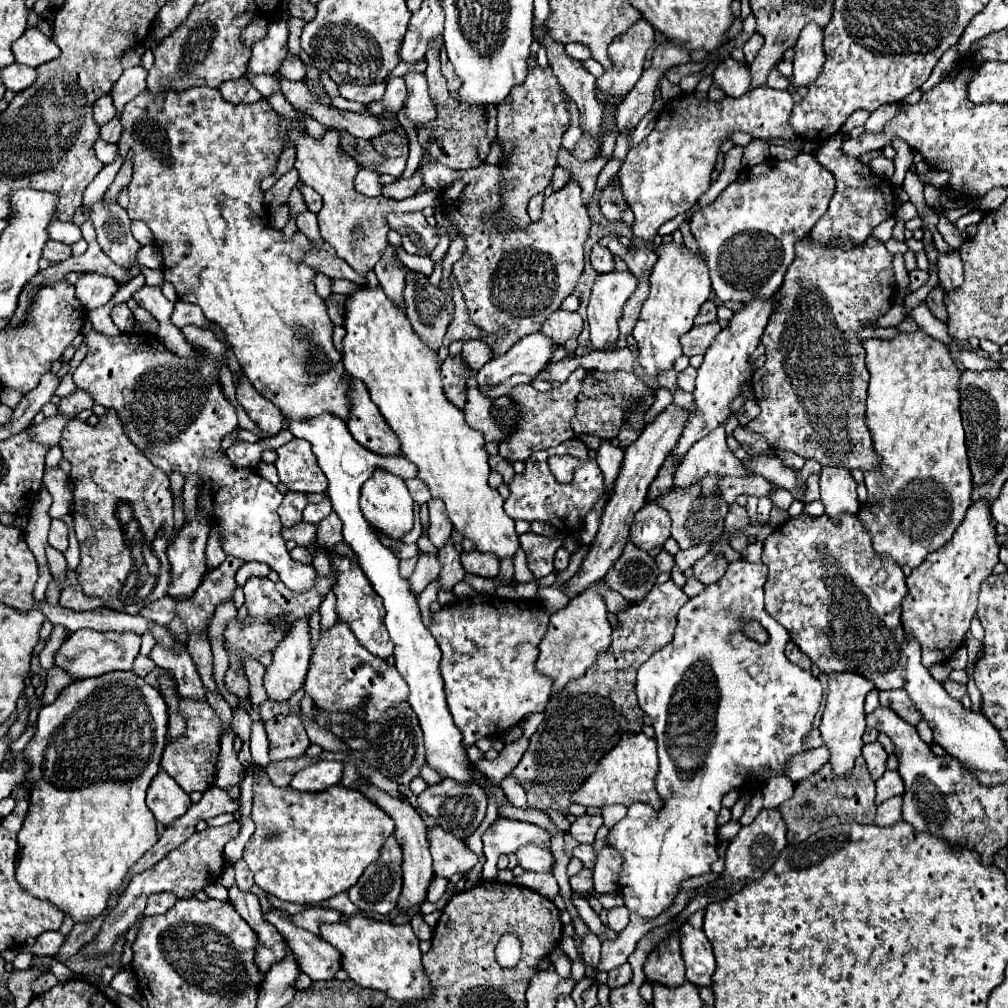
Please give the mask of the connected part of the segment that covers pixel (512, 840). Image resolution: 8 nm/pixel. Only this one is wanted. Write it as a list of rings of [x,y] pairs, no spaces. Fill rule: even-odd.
[[[498,818],[484,834],[484,880],[494,880],[498,876],[498,856],[502,854],[512,854],[522,846],[528,844],[548,844],[552,838],[550,830],[544,830],[536,824],[530,822],[520,822],[520,820],[506,820]]]

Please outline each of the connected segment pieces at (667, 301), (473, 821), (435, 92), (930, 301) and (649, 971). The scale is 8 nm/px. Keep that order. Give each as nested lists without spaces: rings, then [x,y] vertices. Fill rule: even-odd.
[[[662,244],[656,254],[658,260],[650,272],[650,292],[642,304],[640,318],[632,332],[638,342],[638,362],[650,378],[656,378],[656,374],[662,370],[670,370],[674,360],[682,356],[678,338],[688,332],[688,328],[692,328],[694,316],[708,300],[710,284],[706,262],[684,244]]]
[[[444,778],[440,784],[428,786],[418,796],[418,808],[424,810],[428,816],[436,818],[438,826],[442,826],[446,832],[452,832],[460,840],[468,840],[476,832],[476,828],[482,824],[486,816],[486,804],[488,804],[488,798],[478,784],[456,782],[450,778]]]
[[[434,38],[428,44],[428,52],[426,52],[428,92],[436,108],[436,118],[430,124],[418,128],[418,140],[420,140],[420,146],[426,152],[430,152],[440,164],[446,164],[456,170],[478,168],[480,164],[484,164],[490,144],[496,138],[496,106],[462,104],[450,94],[446,86],[446,78],[440,74],[440,48],[442,48],[442,38]]]
[[[936,286],[936,288],[932,288],[930,290],[930,294],[928,294],[928,298],[926,298],[926,304],[928,304],[928,308],[930,308],[930,312],[938,318],[938,320],[942,320],[942,322],[946,322],[946,306],[944,306],[944,290],[940,288],[940,286]]]
[[[674,932],[672,938],[656,946],[656,950],[648,956],[644,964],[644,976],[648,982],[662,984],[668,988],[674,988],[686,982],[684,962],[682,962],[678,948],[680,948],[678,932]]]

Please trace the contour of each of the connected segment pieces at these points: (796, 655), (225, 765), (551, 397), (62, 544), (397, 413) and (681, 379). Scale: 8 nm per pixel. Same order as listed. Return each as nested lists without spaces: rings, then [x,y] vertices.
[[[788,642],[788,644],[786,644],[786,658],[788,658],[792,664],[796,664],[796,666],[800,666],[800,668],[804,668],[804,670],[810,670],[810,666],[812,666],[810,658],[808,658],[794,642]]]
[[[226,732],[222,742],[220,742],[220,756],[218,756],[218,764],[216,764],[216,778],[214,778],[214,786],[226,790],[230,786],[240,786],[240,782],[244,780],[244,766],[238,762],[236,750],[232,748],[232,732]]]
[[[578,366],[560,388],[552,388],[548,392],[536,392],[530,384],[520,384],[520,386],[512,388],[508,392],[508,396],[518,404],[520,418],[518,418],[516,432],[500,444],[500,456],[508,462],[516,462],[516,460],[526,462],[532,452],[548,450],[552,446],[558,446],[558,444],[574,438],[576,434],[572,430],[570,420],[576,416],[576,396],[580,392],[580,384],[582,384],[584,376],[586,376],[586,370],[582,366]]]
[[[52,520],[52,526],[50,526],[50,536],[48,536],[48,542],[52,548],[56,550],[66,550],[68,548],[68,524],[62,522],[62,520]]]
[[[358,286],[356,292],[346,296],[344,302],[344,330],[346,336],[342,340],[344,348],[344,368],[352,378],[358,378],[366,384],[372,402],[382,412],[388,426],[396,432],[396,436],[402,442],[404,456],[418,466],[418,478],[424,480],[430,486],[430,492],[434,498],[444,500],[450,520],[464,538],[470,538],[476,544],[476,550],[480,552],[492,552],[498,558],[514,556],[520,548],[518,534],[514,530],[514,520],[504,512],[504,500],[498,494],[498,490],[492,490],[488,486],[490,466],[488,466],[488,452],[484,448],[484,438],[478,430],[470,428],[464,420],[464,412],[454,406],[440,382],[440,358],[436,350],[430,350],[420,336],[412,330],[406,314],[384,294],[380,286],[368,288]]]
[[[688,366],[684,372],[678,374],[678,386],[680,386],[680,390],[684,390],[684,392],[692,392],[692,388],[694,388],[694,380],[696,380],[696,368]]]

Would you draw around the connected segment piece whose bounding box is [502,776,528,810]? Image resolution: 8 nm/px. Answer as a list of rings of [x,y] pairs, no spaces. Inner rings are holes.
[[[506,776],[506,778],[502,780],[502,790],[504,790],[506,798],[510,800],[510,804],[514,804],[514,806],[518,806],[518,808],[524,808],[524,810],[528,808],[524,790],[522,790],[522,786],[516,782],[514,776]]]

